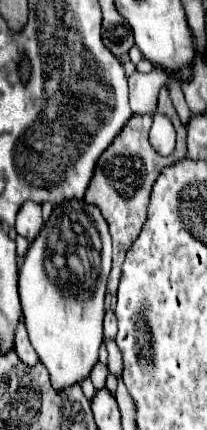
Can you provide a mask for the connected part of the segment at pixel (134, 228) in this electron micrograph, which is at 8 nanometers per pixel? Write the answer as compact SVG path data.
M168 88L160 90L156 112L168 116L176 128L178 140L176 140L174 154L164 158L150 146L150 142L148 142L148 130L152 126L150 114L148 116L132 116L126 122L126 126L118 132L114 142L108 146L108 150L104 150L104 154L100 156L100 160L96 164L96 172L94 172L92 182L90 182L86 196L84 196L84 202L98 206L104 214L106 222L110 224L110 234L112 234L112 244L114 244L114 264L112 264L112 272L108 276L108 292L110 294L118 292L124 256L126 256L128 248L132 246L132 242L138 238L142 224L146 220L146 208L148 208L148 196L150 196L152 184L156 182L162 168L172 166L178 160L186 158L186 126L180 122L178 114L176 114L170 98L168 98Z

